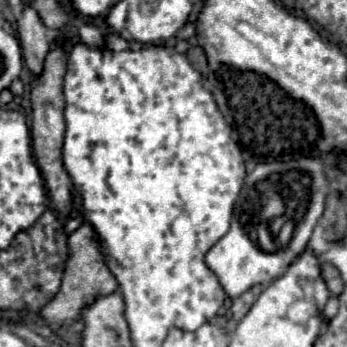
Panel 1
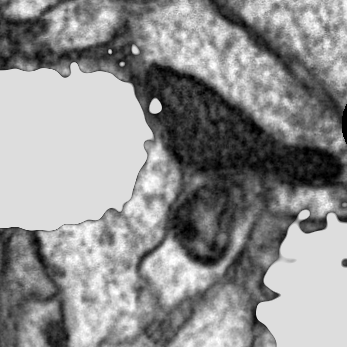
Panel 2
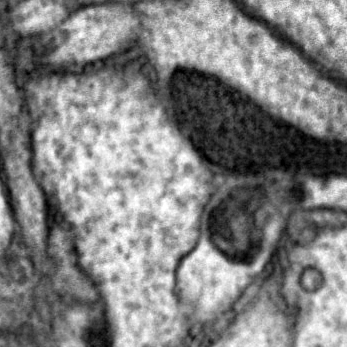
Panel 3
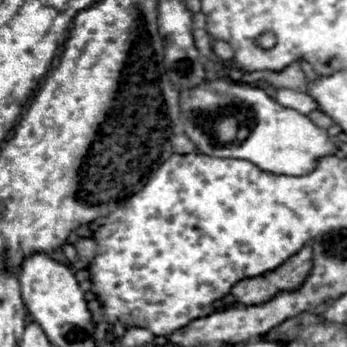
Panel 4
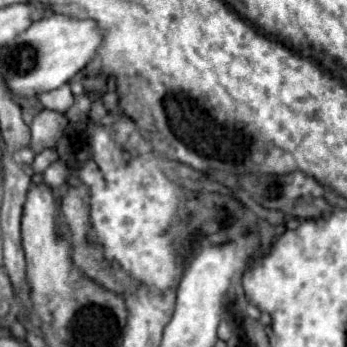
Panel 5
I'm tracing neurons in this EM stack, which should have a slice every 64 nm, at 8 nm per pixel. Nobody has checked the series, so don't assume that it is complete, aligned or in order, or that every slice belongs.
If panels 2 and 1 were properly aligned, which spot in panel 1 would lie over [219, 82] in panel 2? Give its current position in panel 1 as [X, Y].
[282, 75]

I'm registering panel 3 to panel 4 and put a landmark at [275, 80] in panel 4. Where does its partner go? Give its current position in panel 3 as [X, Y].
[270, 283]

